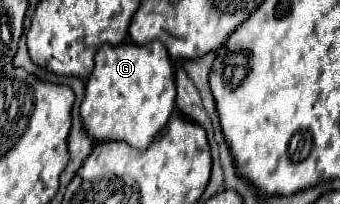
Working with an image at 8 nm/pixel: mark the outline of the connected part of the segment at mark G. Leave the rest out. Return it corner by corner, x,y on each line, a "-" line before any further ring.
153,41
145,47
133,43
117,47
101,45
85,89
81,119
89,137
95,141
125,141
141,151
145,151
165,127
175,105
173,65
161,41

